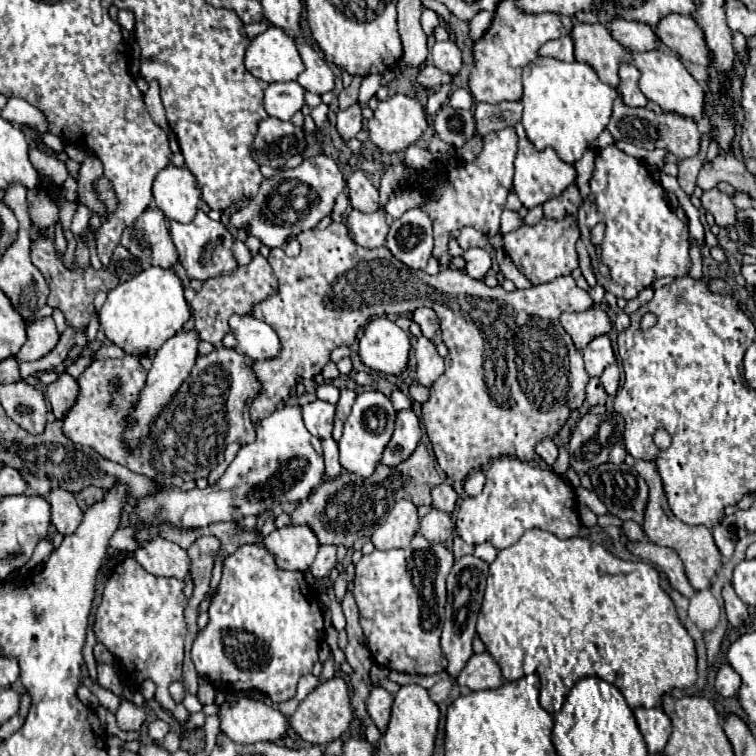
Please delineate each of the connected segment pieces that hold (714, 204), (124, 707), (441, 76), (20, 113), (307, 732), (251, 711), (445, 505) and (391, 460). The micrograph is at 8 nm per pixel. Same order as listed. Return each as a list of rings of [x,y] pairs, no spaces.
[[[718,189],[704,191],[702,207],[714,217],[714,221],[720,227],[732,227],[736,223],[736,207],[734,207],[732,199]]]
[[[122,699],[120,709],[116,713],[116,721],[118,721],[118,727],[122,731],[136,731],[136,729],[140,729],[144,719],[146,719],[146,711],[142,707],[136,707],[128,699]]]
[[[424,65],[420,68],[420,75],[415,81],[415,86],[420,89],[430,89],[438,85],[448,85],[452,83],[454,75],[448,75],[448,73],[442,73],[440,69],[436,68],[434,65]]]
[[[9,98],[2,111],[2,117],[13,123],[36,127],[42,133],[46,131],[46,117],[36,107],[20,98]]]
[[[332,677],[330,681],[320,683],[300,701],[296,713],[290,717],[290,725],[300,735],[300,739],[306,743],[318,743],[318,745],[326,745],[342,737],[348,731],[350,721],[352,721],[352,707],[348,697],[348,683],[344,677]]]
[[[242,697],[234,703],[224,703],[220,711],[220,729],[234,743],[252,745],[258,741],[278,741],[286,737],[290,725],[278,709]]]
[[[442,483],[442,485],[438,485],[438,487],[434,487],[434,491],[432,491],[432,507],[436,507],[436,509],[440,509],[440,511],[444,511],[444,513],[454,513],[454,509],[456,509],[456,501],[458,501],[458,495],[456,495],[456,491],[448,485],[448,483]]]
[[[400,411],[396,417],[394,435],[384,449],[380,463],[388,467],[396,467],[398,463],[406,461],[418,447],[420,437],[422,437],[422,429],[420,429],[420,421],[414,415],[414,411]]]

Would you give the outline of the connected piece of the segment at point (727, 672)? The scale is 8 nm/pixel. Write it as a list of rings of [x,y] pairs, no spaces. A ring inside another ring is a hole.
[[[722,665],[716,673],[716,691],[722,697],[734,697],[738,689],[740,689],[740,675],[730,665]]]

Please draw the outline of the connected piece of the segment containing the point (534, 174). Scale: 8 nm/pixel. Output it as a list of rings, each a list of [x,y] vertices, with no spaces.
[[[528,139],[518,141],[518,153],[516,153],[516,173],[514,173],[514,191],[522,205],[526,209],[534,209],[536,205],[546,203],[552,197],[558,197],[566,187],[570,187],[576,181],[576,169],[574,165],[564,163],[554,149],[536,151],[534,145]]]

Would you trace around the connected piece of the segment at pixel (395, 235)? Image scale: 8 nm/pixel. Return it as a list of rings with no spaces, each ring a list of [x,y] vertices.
[[[408,209],[396,219],[386,237],[386,245],[396,259],[412,269],[426,269],[434,249],[432,219],[422,209]]]

